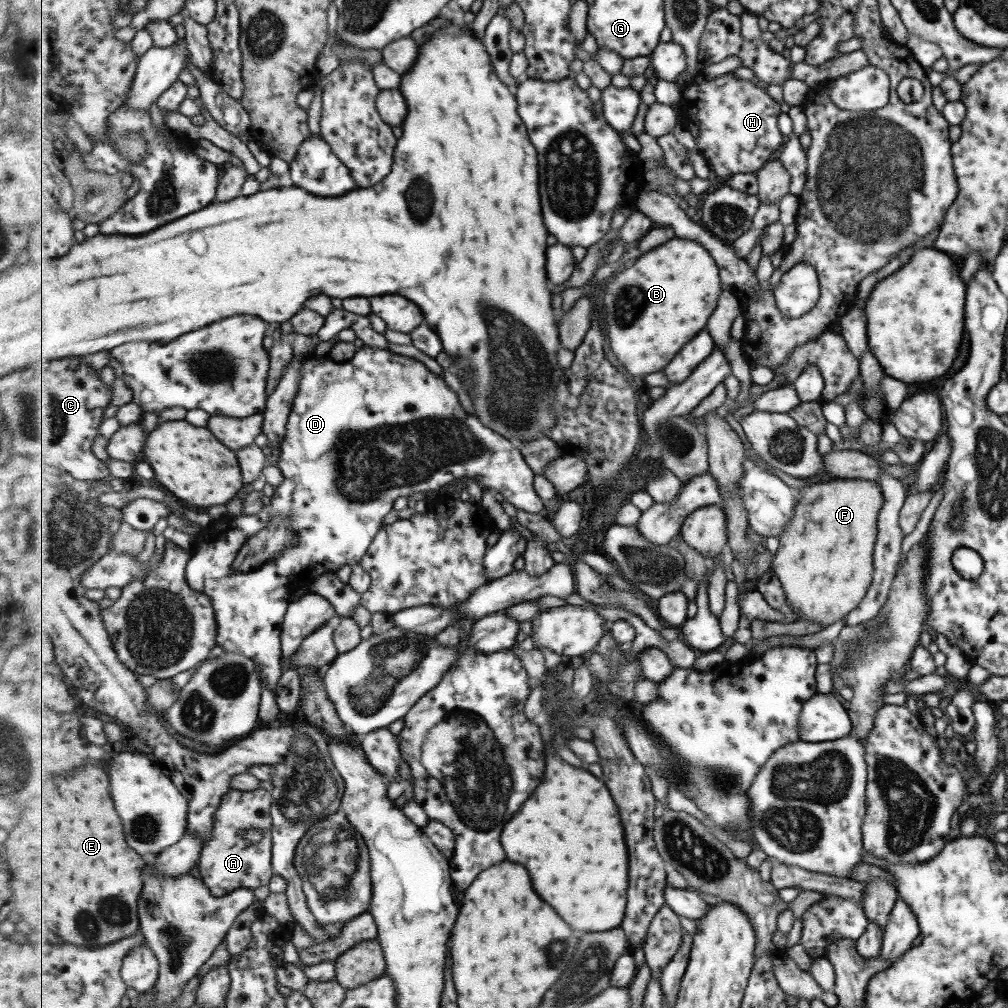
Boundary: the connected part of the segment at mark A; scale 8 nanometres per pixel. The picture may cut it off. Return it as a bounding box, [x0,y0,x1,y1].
[195,787,274,897]

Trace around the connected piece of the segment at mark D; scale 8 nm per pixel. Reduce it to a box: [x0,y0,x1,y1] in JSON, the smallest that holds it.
[186,345,545,692]

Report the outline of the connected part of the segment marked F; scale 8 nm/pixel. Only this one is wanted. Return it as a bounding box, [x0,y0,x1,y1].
[773,478,884,627]

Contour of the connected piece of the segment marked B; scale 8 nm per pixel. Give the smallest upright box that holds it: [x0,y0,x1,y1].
[602,236,725,379]

